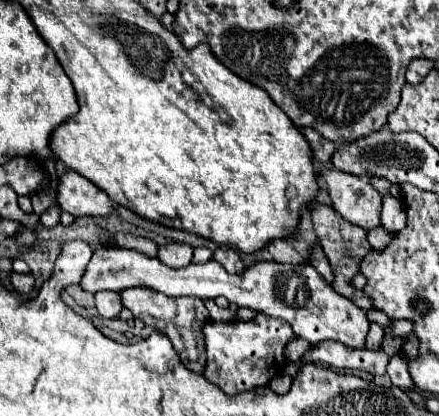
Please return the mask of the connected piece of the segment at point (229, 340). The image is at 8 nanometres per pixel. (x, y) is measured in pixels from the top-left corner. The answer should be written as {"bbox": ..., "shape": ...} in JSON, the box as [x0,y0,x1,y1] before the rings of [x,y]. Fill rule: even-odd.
{"bbox":[203,315,293,395],"shape":[[[257,315],[251,321],[213,321],[203,327],[207,343],[207,365],[203,375],[215,383],[225,395],[239,395],[253,387],[267,385],[287,365],[283,349],[293,339],[289,323],[283,319],[267,319]]]}

